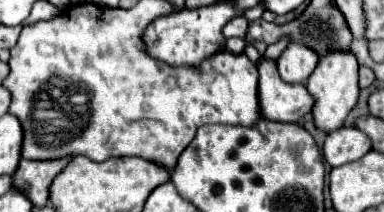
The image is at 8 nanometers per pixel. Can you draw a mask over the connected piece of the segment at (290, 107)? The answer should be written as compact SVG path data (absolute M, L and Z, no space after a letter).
M262 58L258 62L258 70L258 102L262 118L278 122L298 122L304 114L312 110L314 100L308 90L302 84L282 82L274 60Z

